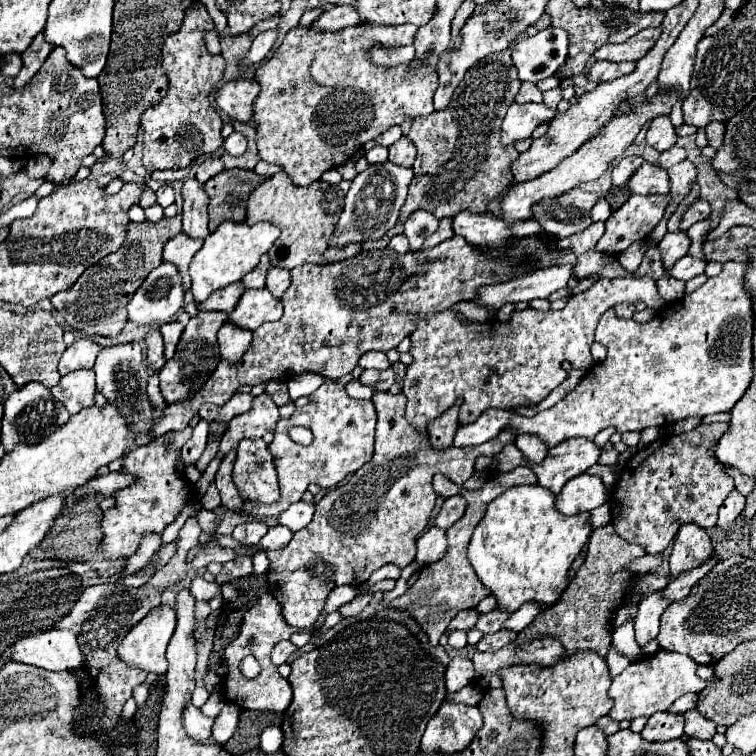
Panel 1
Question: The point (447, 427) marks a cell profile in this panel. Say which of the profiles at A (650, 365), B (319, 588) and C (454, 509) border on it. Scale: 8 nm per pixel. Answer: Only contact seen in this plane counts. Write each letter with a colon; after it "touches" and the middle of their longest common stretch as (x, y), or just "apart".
A: touches (453, 435)
B: touches (436, 450)
C: apart

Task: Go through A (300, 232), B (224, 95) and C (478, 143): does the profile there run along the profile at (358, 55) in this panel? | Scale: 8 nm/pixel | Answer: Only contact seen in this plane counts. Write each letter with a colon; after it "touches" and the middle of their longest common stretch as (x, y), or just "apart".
A: touches (296, 184)
B: touches (256, 96)
C: touches (423, 116)

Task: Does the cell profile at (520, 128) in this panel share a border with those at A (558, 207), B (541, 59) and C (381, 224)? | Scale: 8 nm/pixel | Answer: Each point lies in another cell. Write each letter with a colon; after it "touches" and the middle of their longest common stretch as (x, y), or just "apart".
A: apart
B: apart
C: apart

